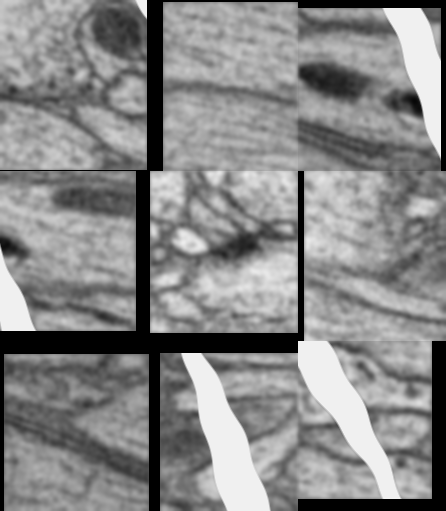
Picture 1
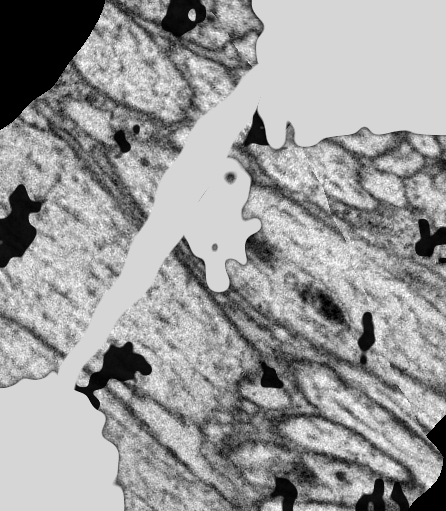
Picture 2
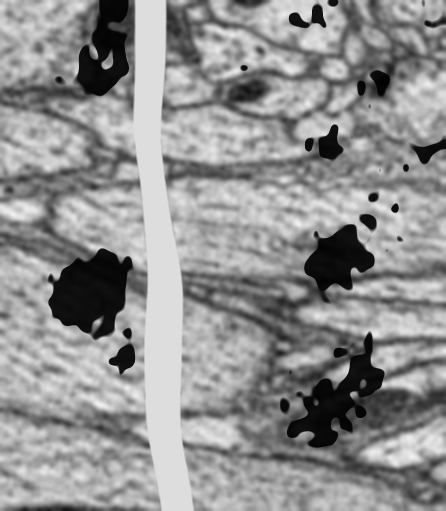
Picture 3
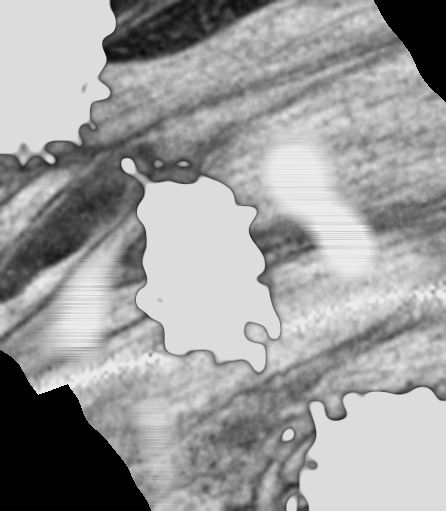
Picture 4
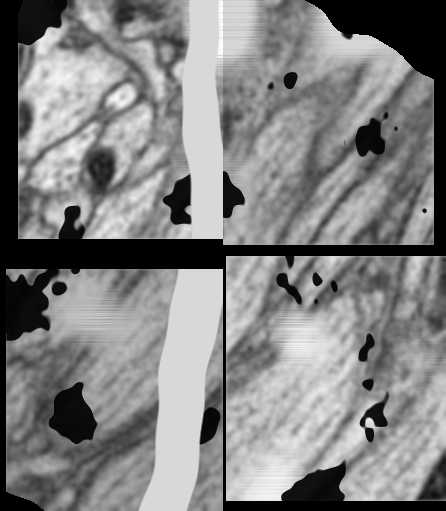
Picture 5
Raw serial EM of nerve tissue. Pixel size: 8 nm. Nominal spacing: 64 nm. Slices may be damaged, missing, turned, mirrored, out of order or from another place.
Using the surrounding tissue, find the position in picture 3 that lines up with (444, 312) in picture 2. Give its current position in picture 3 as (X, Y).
(445, 206)

